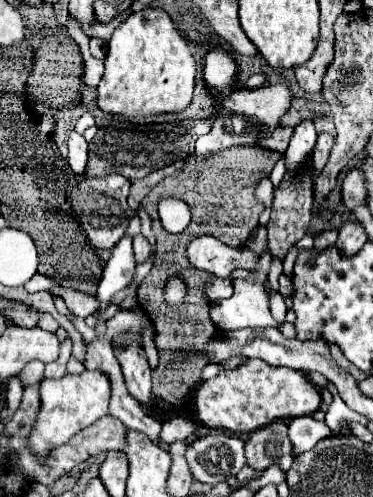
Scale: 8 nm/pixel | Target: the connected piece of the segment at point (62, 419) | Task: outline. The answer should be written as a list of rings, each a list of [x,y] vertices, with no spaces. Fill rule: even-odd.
[[[84,371],[82,375],[64,375],[62,379],[44,379],[40,383],[40,411],[28,437],[28,449],[38,461],[46,461],[52,449],[64,445],[72,435],[80,433],[100,417],[108,415],[110,381],[100,371]]]

